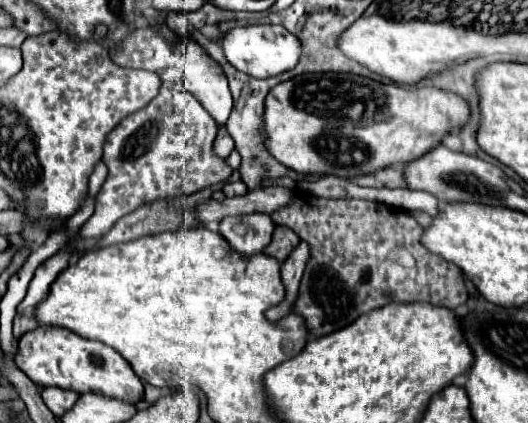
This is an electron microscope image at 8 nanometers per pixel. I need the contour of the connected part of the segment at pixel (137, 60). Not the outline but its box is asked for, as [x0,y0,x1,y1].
[78,28,232,238]

